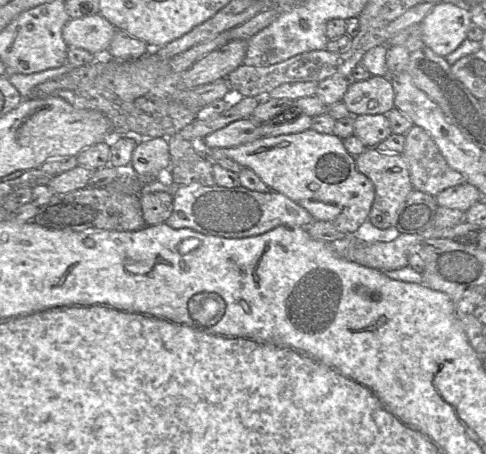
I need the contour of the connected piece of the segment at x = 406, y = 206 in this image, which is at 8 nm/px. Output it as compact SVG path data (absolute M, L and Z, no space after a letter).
M414 190L399 210L395 228L400 234L422 234L434 228L438 204L435 196Z

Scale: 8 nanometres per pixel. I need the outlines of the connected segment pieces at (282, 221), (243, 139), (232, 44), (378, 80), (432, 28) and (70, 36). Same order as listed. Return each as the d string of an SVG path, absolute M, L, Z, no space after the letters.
M167 174L163 178L154 178L147 182L141 189L141 194L153 192L173 191L173 211L165 221L172 228L191 228L197 232L225 238L244 238L265 233L277 226L299 226L308 227L313 221L313 216L301 205L297 204L287 196L275 192L257 192L239 185L238 187L227 188L222 186L204 186L198 183L175 186L174 188L167 182Z
M251 118L237 120L203 138L207 149L231 148L261 138L259 125Z
M235 39L206 54L188 70L182 72L186 89L226 78L229 73L243 64L246 50L247 40Z
M373 76L363 81L351 81L342 102L351 116L386 115L394 105L394 89L389 77Z
M439 2L420 23L422 41L435 54L446 57L467 38L470 23L467 6Z
M100 14L70 19L62 29L68 47L82 48L95 56L106 55L116 28Z

